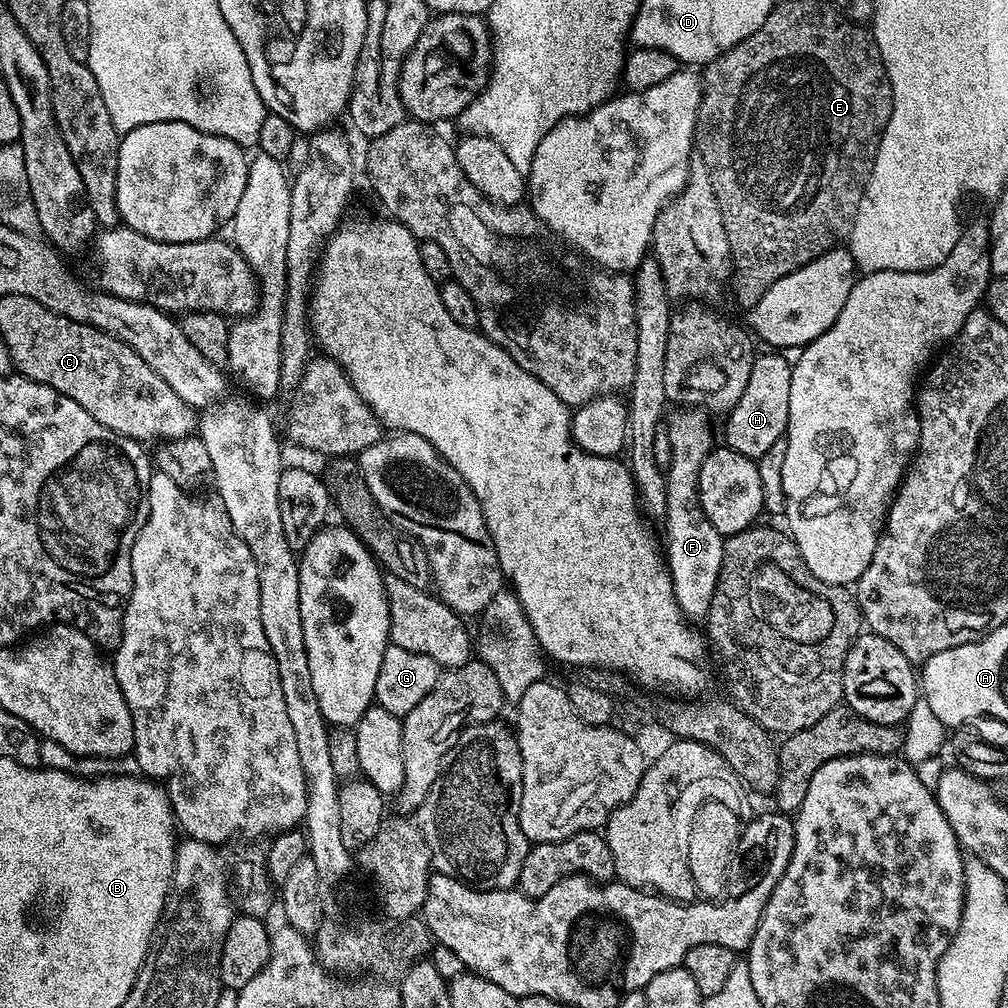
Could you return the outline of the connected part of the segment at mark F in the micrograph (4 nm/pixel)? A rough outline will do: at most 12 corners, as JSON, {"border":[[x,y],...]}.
{"border":[[692,406],[667,417],[666,563],[685,617],[703,621],[725,542],[698,474],[714,447]]}

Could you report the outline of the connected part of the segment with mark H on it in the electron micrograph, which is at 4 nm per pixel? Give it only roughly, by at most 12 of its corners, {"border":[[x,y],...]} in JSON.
{"border":[[757,355],[723,443],[760,460],[785,439],[792,365]]}

